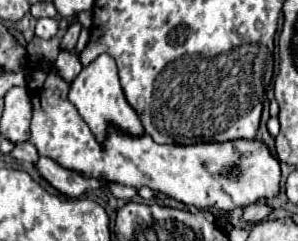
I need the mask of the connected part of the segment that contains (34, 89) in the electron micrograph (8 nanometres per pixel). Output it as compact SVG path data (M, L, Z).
M27 61L25 65L29 73L27 81L27 93L33 103L33 121L31 121L31 143L37 147L39 155L45 155L59 163L65 169L77 171L87 179L105 179L109 183L121 183L129 185L135 189L141 187L151 187L159 193L165 193L173 197L175 201L181 201L185 205L193 205L197 209L213 209L213 211L233 211L235 207L247 207L255 201L261 199L271 199L279 191L279 161L271 157L269 149L251 139L237 139L237 141L227 141L227 143L197 143L197 145L159 145L155 143L147 133L145 135L129 135L119 131L117 127L107 127L107 137L105 141L97 141L83 117L77 113L75 105L67 99L71 83L65 81L53 65L47 61Z

